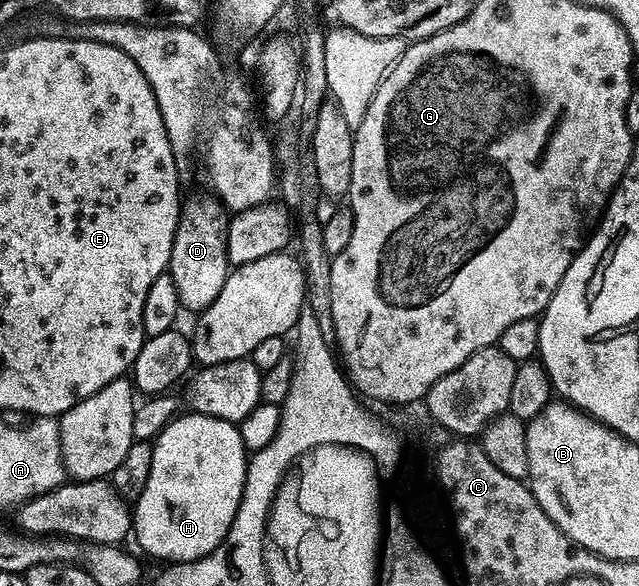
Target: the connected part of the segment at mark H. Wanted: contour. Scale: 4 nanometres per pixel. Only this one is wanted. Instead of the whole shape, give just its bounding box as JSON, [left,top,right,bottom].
[133,412,249,564]

